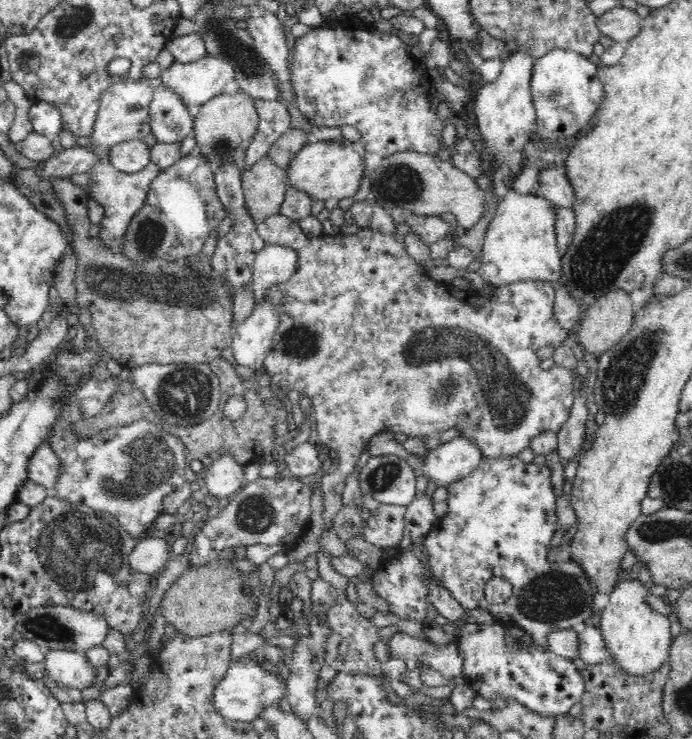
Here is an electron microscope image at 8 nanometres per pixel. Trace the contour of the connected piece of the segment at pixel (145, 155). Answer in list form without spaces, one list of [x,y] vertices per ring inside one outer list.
[[[136,138],[136,140],[126,140],[110,147],[107,159],[116,170],[135,173],[150,164],[150,152],[150,146],[144,140]]]

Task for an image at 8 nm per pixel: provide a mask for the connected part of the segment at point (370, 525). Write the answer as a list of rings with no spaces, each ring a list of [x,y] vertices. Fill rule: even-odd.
[[[381,503],[378,512],[365,516],[364,540],[383,550],[398,548],[403,538],[406,510],[406,506]]]

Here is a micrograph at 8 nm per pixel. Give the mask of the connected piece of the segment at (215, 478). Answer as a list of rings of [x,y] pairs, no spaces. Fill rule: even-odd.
[[[230,451],[220,454],[208,467],[205,477],[210,494],[221,499],[238,493],[246,484],[244,467]]]

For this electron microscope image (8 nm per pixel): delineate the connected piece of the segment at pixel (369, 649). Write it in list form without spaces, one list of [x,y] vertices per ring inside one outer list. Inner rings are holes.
[[[320,550],[317,553],[317,569],[319,576],[327,580],[336,590],[337,599],[332,606],[332,610],[328,614],[328,625],[333,629],[333,634],[328,638],[328,646],[326,646],[326,661],[328,665],[336,669],[338,672],[348,672],[354,676],[383,676],[382,664],[376,658],[376,644],[381,642],[382,634],[380,634],[380,626],[376,626],[370,618],[362,616],[358,612],[357,602],[352,596],[352,583],[350,577],[336,571],[332,568],[331,558],[329,555]]]

